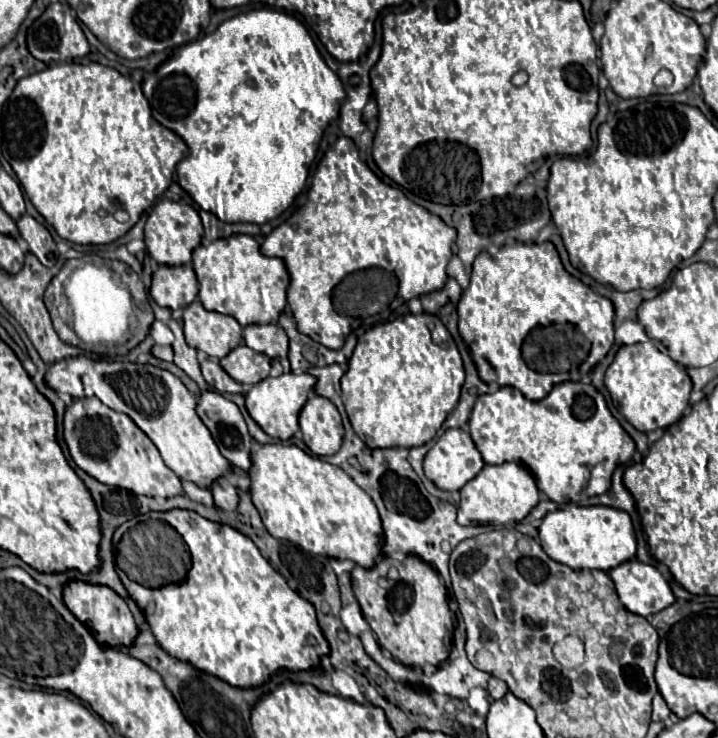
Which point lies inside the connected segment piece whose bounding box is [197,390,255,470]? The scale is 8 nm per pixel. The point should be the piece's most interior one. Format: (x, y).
(221, 416)

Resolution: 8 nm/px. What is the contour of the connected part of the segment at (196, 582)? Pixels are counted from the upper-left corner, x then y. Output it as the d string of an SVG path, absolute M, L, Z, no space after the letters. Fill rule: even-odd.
M191 510L159 512L159 520L167 520L183 536L191 550L193 568L187 574L187 582L181 586L163 586L151 590L127 580L123 572L119 572L119 576L129 596L143 610L153 636L165 652L177 660L187 660L199 670L211 672L211 676L219 676L219 680L227 680L227 684L235 684L237 688L261 686L281 668L289 672L321 668L321 656L329 656L331 648L323 636L323 630L319 628L313 604L289 588L283 576L273 570L267 558L261 556L251 538L227 524L211 522Z

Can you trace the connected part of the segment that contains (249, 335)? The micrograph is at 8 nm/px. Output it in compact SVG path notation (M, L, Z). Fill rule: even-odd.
M251 324L243 328L243 338L255 352L267 354L269 358L287 358L287 334L277 324Z

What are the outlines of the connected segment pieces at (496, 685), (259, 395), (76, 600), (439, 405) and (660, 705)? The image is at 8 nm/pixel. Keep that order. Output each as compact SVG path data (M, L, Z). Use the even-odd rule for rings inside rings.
M491 676L487 690L489 690L489 696L491 696L493 700L499 700L499 698L503 698L503 696L507 694L507 690L509 690L509 688L507 688L507 684L505 684L503 680L499 680L499 678Z
M303 372L303 374L281 374L277 378L265 378L251 386L247 396L247 412L249 416L273 438L289 440L299 430L299 412L303 410L309 394L315 390L317 378Z
M69 582L63 588L63 602L83 624L87 624L87 628L99 638L103 646L117 648L117 646L135 644L135 636L139 636L139 626L135 622L135 616L129 610L127 602L121 596L117 596L111 588L91 586L85 582Z
M405 314L367 330L341 378L341 398L355 434L369 448L427 444L457 406L465 382L463 360L445 324L433 314Z
M657 694L653 698L653 720L665 720L669 714L671 714L671 710L669 710L667 702L663 700L661 694Z

